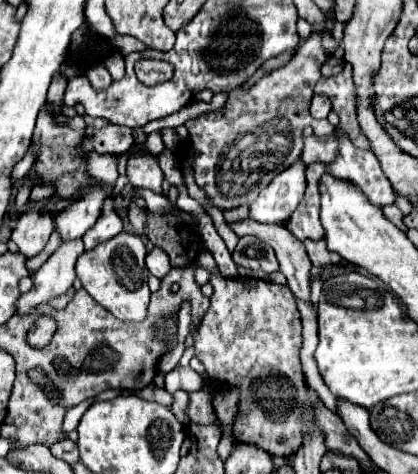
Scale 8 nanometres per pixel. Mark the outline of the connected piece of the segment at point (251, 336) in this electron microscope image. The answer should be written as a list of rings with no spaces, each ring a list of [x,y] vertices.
[[[202,250],[198,256],[198,266],[210,272],[210,282],[214,292],[210,296],[210,306],[202,318],[198,336],[196,336],[196,356],[206,368],[208,380],[216,388],[238,388],[240,402],[234,420],[234,436],[240,442],[256,444],[262,450],[274,456],[292,456],[300,444],[304,444],[302,428],[304,422],[304,402],[308,398],[316,398],[322,402],[318,394],[306,384],[306,376],[300,364],[300,348],[302,348],[302,322],[296,306],[296,298],[292,298],[288,286],[264,282],[252,276],[226,278],[220,274],[214,256],[208,250]]]

